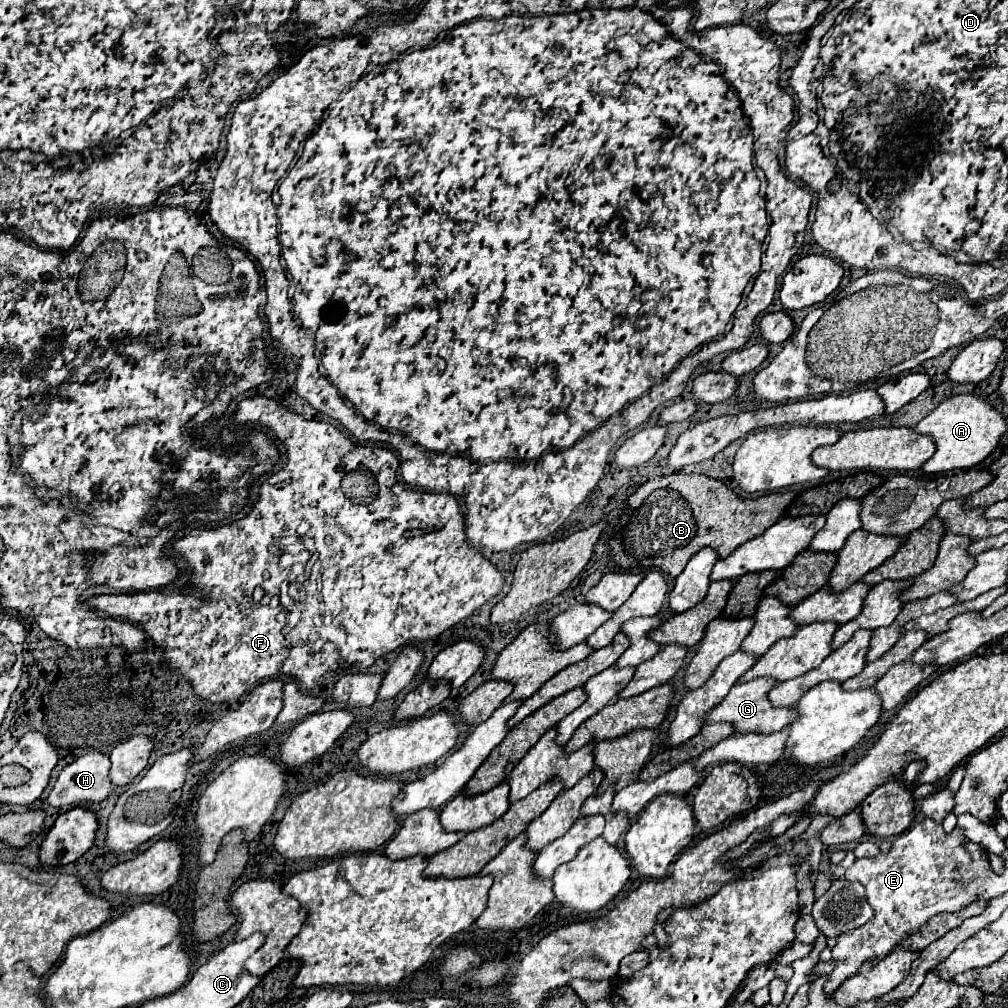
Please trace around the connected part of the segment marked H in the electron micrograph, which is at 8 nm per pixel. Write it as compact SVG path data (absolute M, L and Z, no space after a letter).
M88 752L86 756L80 756L58 774L46 800L48 806L66 808L82 802L102 802L110 792L108 768L108 754Z

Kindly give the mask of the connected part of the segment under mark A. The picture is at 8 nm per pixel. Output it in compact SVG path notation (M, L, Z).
M958 394L958 396L948 398L914 426L914 432L930 436L936 444L936 452L922 466L922 472L942 474L942 472L972 468L980 464L998 446L998 440L1004 434L1004 430L1006 430L1006 424L1004 424L1002 414L998 414L982 398L972 396L972 394Z

